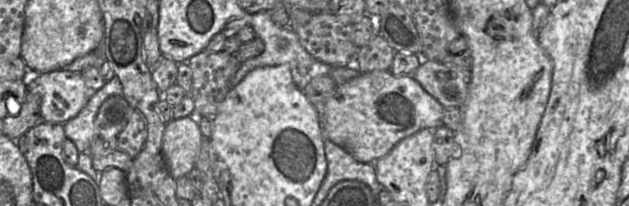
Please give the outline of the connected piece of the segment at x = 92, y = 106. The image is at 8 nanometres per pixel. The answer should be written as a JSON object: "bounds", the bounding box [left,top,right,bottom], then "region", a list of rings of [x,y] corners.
{"bounds":[62,75,123,185],"region":[[[116,75],[92,94],[87,104],[75,117],[62,124],[66,138],[74,142],[79,152],[76,168],[90,176],[98,185],[101,180],[101,172],[97,172],[92,167],[89,147],[98,110],[104,100],[113,95],[123,96],[122,84]]]}

